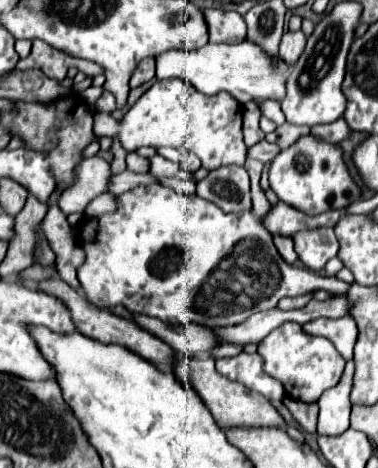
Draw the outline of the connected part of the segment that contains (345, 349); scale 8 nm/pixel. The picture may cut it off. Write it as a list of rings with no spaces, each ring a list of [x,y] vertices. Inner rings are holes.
[[[344,316],[344,318],[318,318],[312,320],[304,326],[304,330],[308,330],[310,334],[318,334],[328,338],[334,348],[342,354],[342,358],[352,360],[352,348],[358,336],[358,328],[352,316]]]

